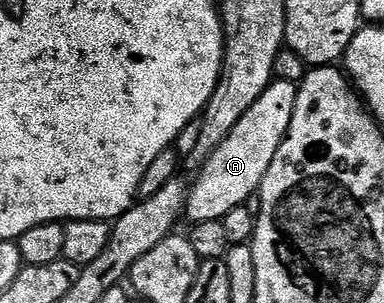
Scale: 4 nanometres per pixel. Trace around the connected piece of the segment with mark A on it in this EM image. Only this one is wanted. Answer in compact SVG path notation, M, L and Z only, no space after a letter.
M275 79L264 91L264 95L260 95L260 99L256 99L256 103L252 103L252 107L248 107L248 111L244 111L244 119L240 119L240 123L236 123L236 127L232 127L232 131L228 135L228 139L224 139L224 143L220 143L220 147L216 147L216 151L212 151L212 155L204 163L204 167L199 169L193 178L190 194L186 196L186 208L184 210L187 218L191 222L199 221L221 221L224 215L228 215L228 211L232 211L237 205L245 205L251 199L250 196L257 194L262 188L262 180L268 171L268 167L272 167L272 159L276 159L276 151L280 147L282 140L286 138L288 127L292 123L292 111L296 111L296 95L298 94L298 86L292 81L282 81Z

